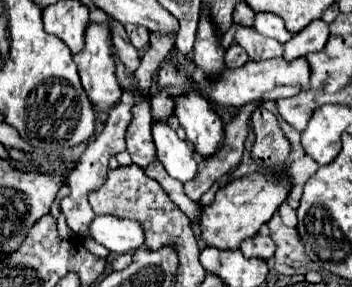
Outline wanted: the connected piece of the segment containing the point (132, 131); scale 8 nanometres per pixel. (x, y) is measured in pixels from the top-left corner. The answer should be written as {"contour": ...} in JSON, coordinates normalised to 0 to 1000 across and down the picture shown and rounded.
{"contour":[[[392,341],[381,411],[364,439],[358,467],[358,502],[364,530],[375,544],[375,564],[398,585],[415,585],[438,551],[443,551],[443,516],[432,495],[432,460],[426,460],[426,383],[420,383],[426,341]]]}

